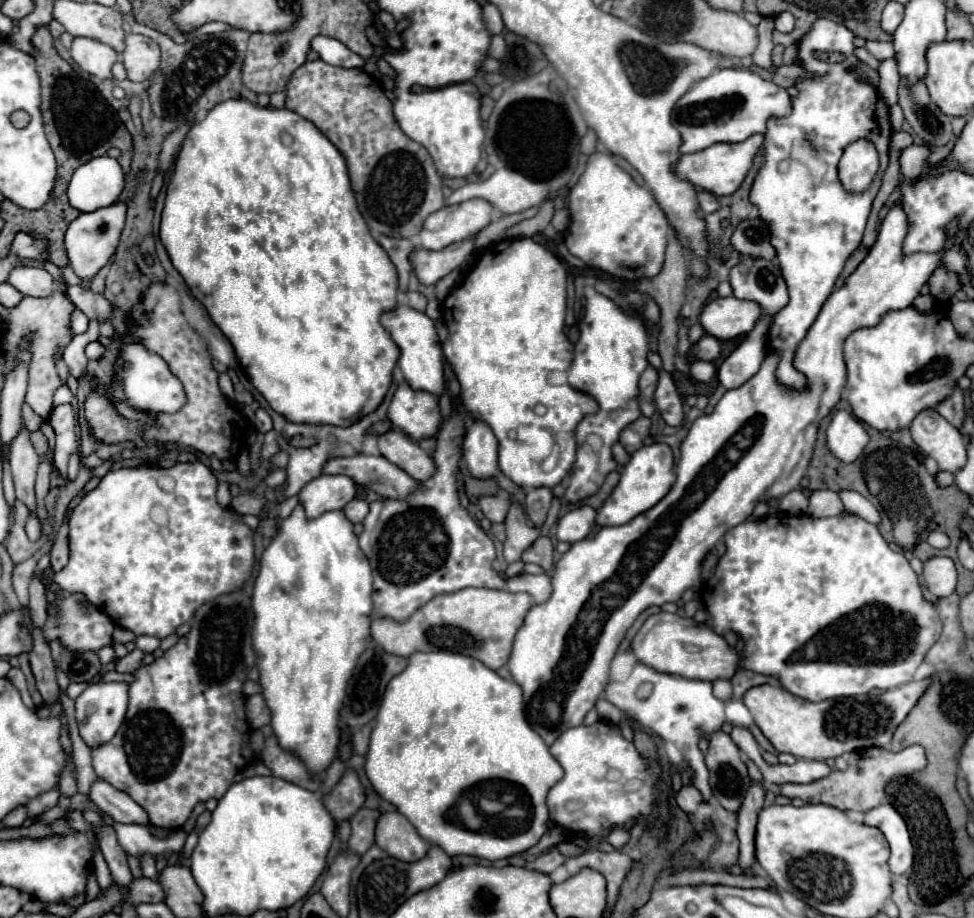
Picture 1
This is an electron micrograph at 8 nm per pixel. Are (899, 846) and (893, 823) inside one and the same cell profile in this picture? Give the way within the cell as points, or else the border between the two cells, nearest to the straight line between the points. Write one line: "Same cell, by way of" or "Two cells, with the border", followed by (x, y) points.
Same cell, by way of (893, 835)

